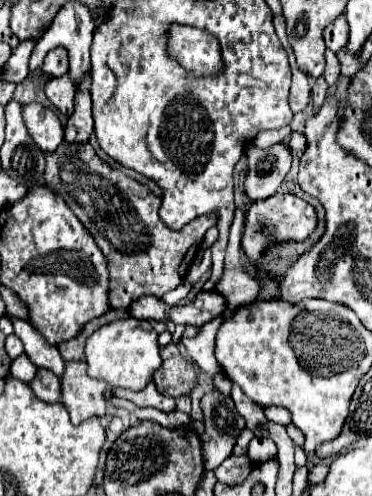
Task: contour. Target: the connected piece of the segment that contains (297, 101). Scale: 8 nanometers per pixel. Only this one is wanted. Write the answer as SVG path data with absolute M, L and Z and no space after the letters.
M289 54L291 60L291 74L293 74L293 82L291 82L291 92L289 92L289 106L293 112L303 112L309 104L309 96L311 96L311 86L309 86L309 78L297 70L295 66L295 58L293 54Z

